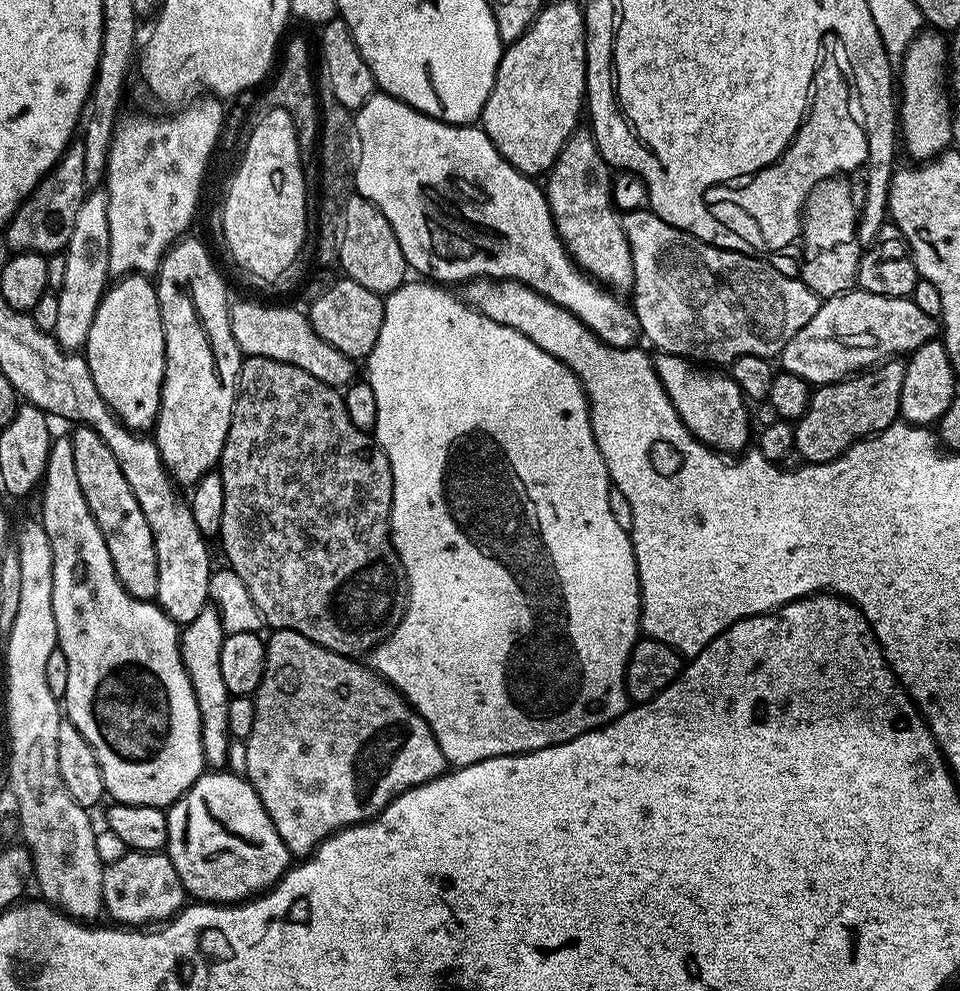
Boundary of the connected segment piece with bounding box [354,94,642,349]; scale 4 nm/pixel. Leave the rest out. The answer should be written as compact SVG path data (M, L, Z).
M383 94L371 96L363 106L355 109L354 115L358 130L358 142L360 143L360 165L356 171L355 191L362 198L369 200L384 215L386 222L390 222L390 226L394 230L394 238L398 238L398 246L402 246L402 254L413 273L421 272L424 275L421 277L440 286L453 286L452 284L460 283L463 285L470 280L485 278L489 280L517 280L530 286L538 294L550 298L558 306L570 310L570 314L577 316L603 344L607 344L610 348L631 348L637 343L636 339L638 341L641 339L640 323L631 303L624 301L623 304L620 301L623 299L617 293L601 286L588 273L582 272L580 267L572 261L572 257L569 256L552 221L545 189L541 185L539 188L536 185L539 183L533 177L523 176L517 168L510 166L510 162L506 162L506 158L502 158L502 154L498 154L498 150L490 142L488 135L484 133L483 127L445 124L443 120L436 120L433 116L424 116L418 110L411 108L409 104L404 104L400 100L395 100L393 96Z

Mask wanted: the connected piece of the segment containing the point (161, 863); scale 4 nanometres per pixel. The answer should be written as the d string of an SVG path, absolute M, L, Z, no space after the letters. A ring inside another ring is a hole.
M125 851L118 862L104 865L102 878L104 895L103 911L112 915L120 926L159 926L171 920L186 904L186 893L174 862L170 862L167 851Z

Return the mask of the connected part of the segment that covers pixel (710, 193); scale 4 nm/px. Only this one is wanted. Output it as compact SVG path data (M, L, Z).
M820 28L820 32L816 32L816 52L808 52L804 108L800 108L800 120L796 120L796 128L788 132L784 148L780 148L772 160L756 164L756 168L744 168L744 172L732 172L732 176L720 176L720 180L704 184L704 192L700 192L704 212L708 212L720 228L727 226L732 236L739 236L741 245L753 253L780 252L787 244L795 240L797 243L802 232L804 201L812 187L837 174L863 169L868 159L864 125L852 117L854 108L848 105L848 96L850 100L840 32L836 32L836 28Z

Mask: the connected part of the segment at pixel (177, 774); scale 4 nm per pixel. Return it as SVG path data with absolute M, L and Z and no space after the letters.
M57 435L52 441L52 449L46 458L46 470L42 487L39 489L40 516L38 522L46 530L46 538L50 538L50 550L54 554L54 622L56 623L56 643L59 655L64 655L64 664L68 673L64 676L64 696L62 692L62 712L67 723L73 724L86 738L86 742L94 750L94 758L100 767L104 779L104 790L118 804L141 804L155 808L169 809L176 800L181 800L185 792L189 792L192 784L206 771L204 751L202 750L202 726L200 711L194 694L194 686L188 677L186 666L180 657L181 629L164 613L159 604L151 600L134 598L122 586L118 574L114 570L114 562L110 558L110 550L106 550L106 542L102 538L102 530L90 510L86 506L86 494L82 494L82 485L78 482L78 469L74 467L74 446L71 435Z

